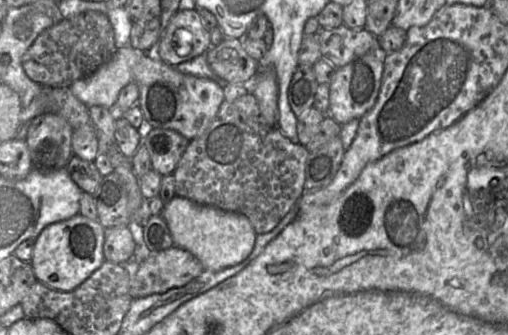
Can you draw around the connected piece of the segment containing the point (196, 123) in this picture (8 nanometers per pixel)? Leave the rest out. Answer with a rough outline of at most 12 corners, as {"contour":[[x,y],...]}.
{"contour":[[117,49],[69,88],[86,107],[112,110],[139,87],[150,126],[190,141],[225,100],[216,82],[155,54]]}

